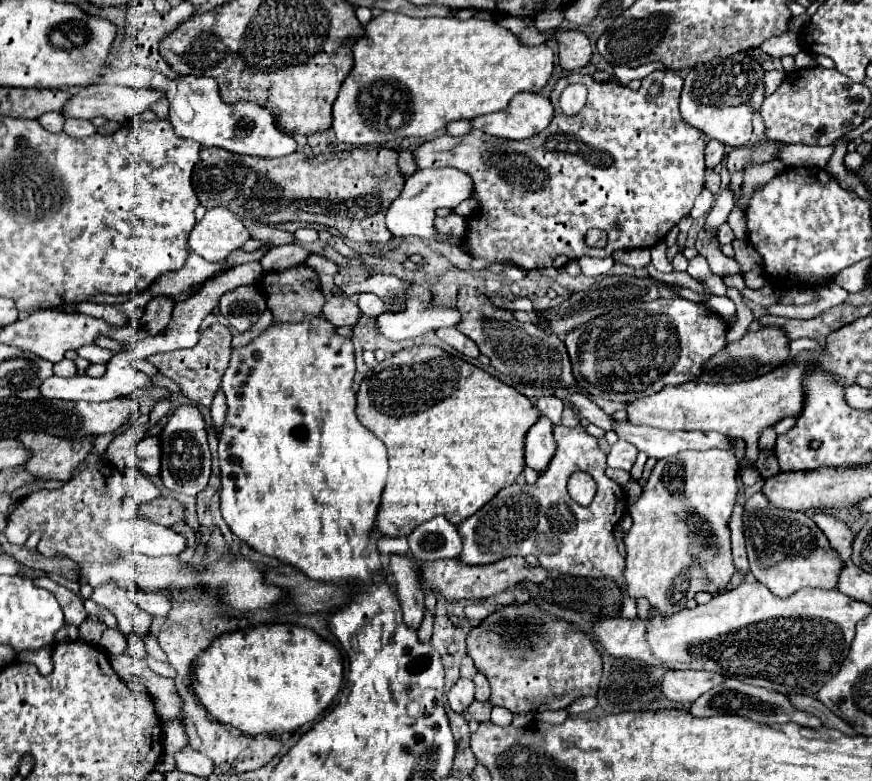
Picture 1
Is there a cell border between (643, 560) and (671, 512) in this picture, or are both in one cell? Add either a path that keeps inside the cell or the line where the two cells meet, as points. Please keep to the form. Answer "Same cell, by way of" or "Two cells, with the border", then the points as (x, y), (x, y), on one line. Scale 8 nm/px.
Same cell, by way of (658, 537)

